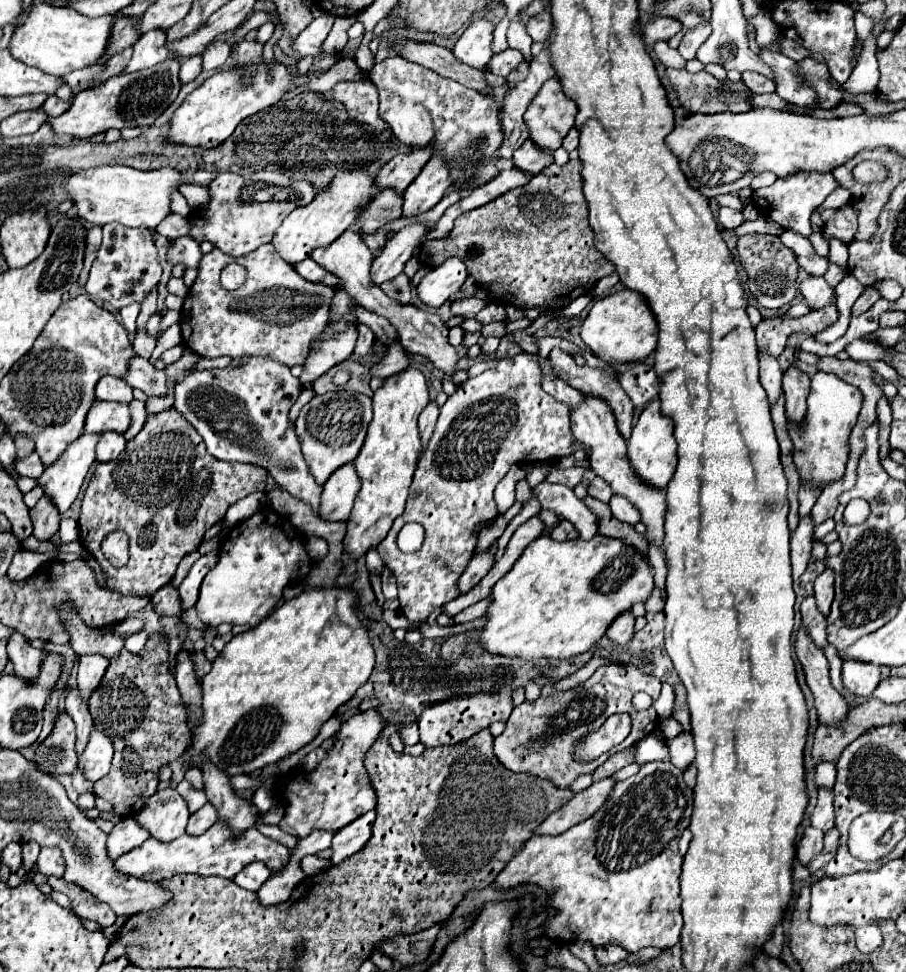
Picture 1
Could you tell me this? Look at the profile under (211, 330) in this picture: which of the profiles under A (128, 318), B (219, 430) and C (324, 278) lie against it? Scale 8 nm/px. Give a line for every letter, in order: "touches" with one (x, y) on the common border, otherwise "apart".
A: apart
B: touches (263, 356)
C: touches (311, 280)

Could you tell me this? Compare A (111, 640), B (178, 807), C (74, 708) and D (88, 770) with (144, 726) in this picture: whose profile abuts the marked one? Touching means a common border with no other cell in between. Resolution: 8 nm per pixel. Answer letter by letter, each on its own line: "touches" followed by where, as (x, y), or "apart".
A: touches (117, 655)
B: touches (143, 802)
C: touches (91, 715)
D: touches (113, 751)

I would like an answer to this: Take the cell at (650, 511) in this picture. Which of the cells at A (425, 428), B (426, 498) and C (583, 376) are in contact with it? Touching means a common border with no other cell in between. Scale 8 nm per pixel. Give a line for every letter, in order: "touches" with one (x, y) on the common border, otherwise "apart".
A: apart
B: touches (569, 424)
C: touches (612, 414)

